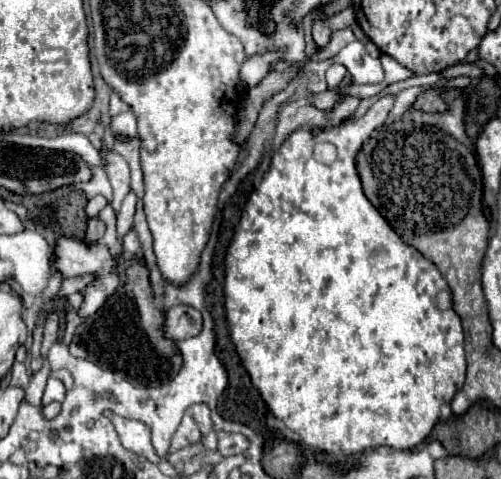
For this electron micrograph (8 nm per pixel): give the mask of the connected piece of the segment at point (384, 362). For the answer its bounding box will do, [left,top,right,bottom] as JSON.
[224,96,466,462]

